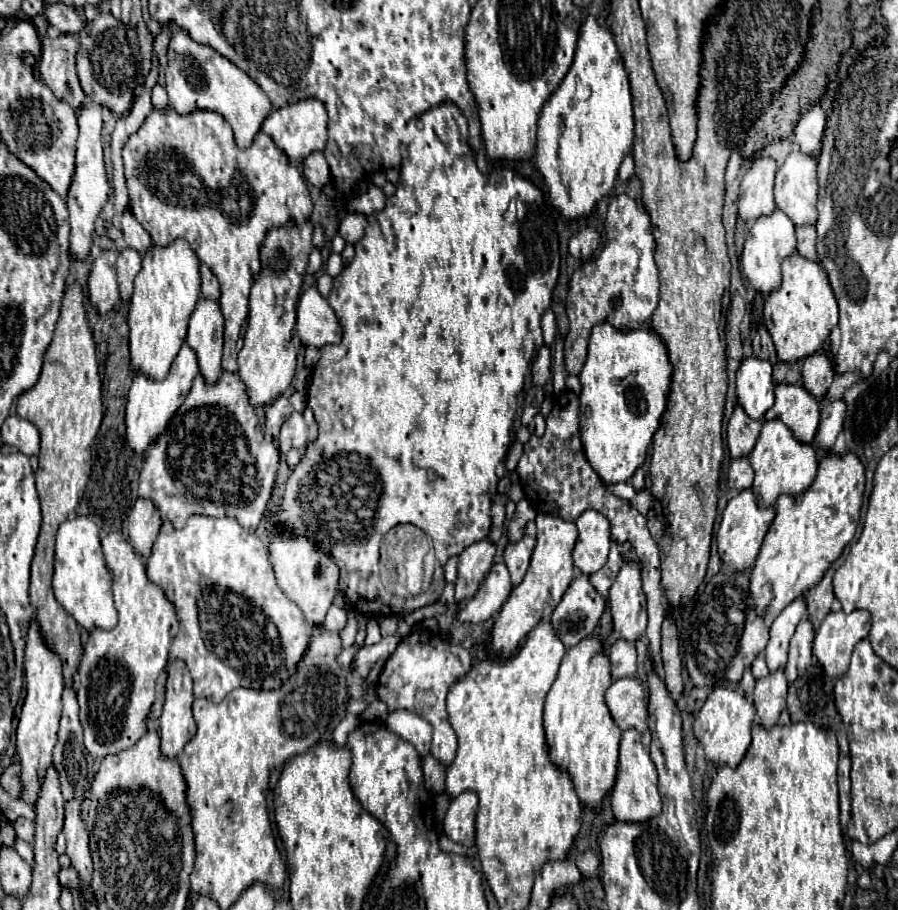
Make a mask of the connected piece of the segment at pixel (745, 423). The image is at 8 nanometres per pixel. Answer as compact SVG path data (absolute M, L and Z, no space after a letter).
M735 407L729 425L727 425L727 445L731 451L731 457L747 457L753 447L755 441L759 437L763 421L753 421L751 417L747 417L747 413L743 411L743 407Z

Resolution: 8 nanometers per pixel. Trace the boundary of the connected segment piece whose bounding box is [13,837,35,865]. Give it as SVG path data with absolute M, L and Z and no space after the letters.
M15 839L15 851L29 863L29 865L33 865L35 863L35 859L33 859L33 847L31 847L31 843L27 843L27 841L23 841L23 839Z

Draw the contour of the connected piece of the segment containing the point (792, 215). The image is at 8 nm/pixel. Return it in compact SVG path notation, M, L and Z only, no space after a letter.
M793 149L775 177L775 205L795 227L817 223L817 161Z

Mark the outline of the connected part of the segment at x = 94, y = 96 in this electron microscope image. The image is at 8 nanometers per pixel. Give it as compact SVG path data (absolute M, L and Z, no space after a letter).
M99 13L81 33L79 33L81 51L77 51L77 73L85 95L103 107L109 107L113 113L125 113L131 107L133 91L139 85L137 65L131 61L131 49L127 45L125 27L111 15Z

